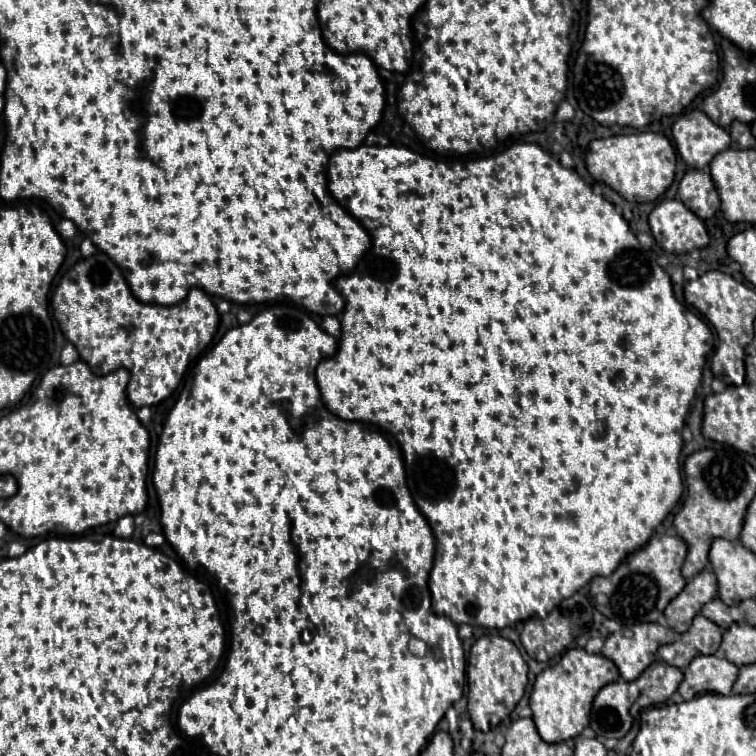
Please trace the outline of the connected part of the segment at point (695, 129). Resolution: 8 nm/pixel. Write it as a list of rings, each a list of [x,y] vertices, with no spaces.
[[[702,110],[682,114],[674,126],[672,136],[684,162],[692,168],[704,168],[716,154],[730,146],[726,128],[714,124]]]

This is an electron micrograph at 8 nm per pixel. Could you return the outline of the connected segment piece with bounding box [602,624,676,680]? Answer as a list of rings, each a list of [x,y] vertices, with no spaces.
[[[658,624],[624,626],[606,638],[602,654],[608,656],[620,670],[624,680],[636,680],[648,664],[654,662],[660,644],[672,644],[676,634]]]

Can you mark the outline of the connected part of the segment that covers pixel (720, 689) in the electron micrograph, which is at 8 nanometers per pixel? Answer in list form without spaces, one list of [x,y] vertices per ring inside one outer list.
[[[696,656],[684,670],[684,680],[678,686],[678,694],[684,700],[692,700],[704,692],[716,692],[728,696],[736,682],[738,668],[718,656]]]

